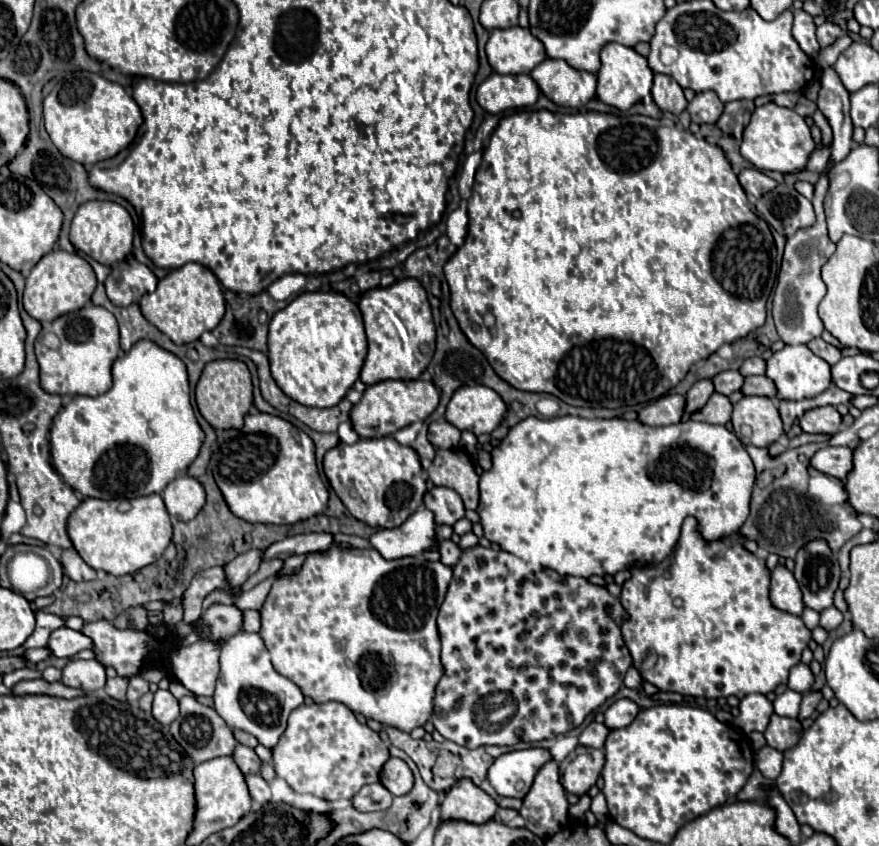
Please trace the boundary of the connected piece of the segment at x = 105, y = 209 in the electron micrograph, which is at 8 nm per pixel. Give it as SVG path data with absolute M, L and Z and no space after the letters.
M92 200L92 202L84 202L76 210L72 226L70 226L70 242L82 254L94 258L96 262L100 262L104 266L112 266L114 262L124 260L126 254L130 254L132 232L134 232L134 224L132 224L130 214L126 212L126 208L122 208L116 202Z

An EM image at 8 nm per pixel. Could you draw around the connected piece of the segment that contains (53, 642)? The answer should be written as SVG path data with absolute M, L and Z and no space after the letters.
M64 626L64 628L58 628L52 632L48 648L52 648L52 654L58 658L72 658L74 654L78 654L84 648L92 650L94 644L86 634L82 634L78 630L70 630Z

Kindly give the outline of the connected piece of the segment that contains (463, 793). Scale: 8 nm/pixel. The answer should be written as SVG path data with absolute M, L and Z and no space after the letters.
M462 778L448 792L440 804L440 822L462 820L472 824L486 824L494 818L498 804L476 784Z

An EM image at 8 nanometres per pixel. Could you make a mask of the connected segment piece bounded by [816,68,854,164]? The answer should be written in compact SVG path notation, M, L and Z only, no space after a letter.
M826 68L824 74L822 74L822 88L820 88L816 104L824 112L824 116L828 118L832 132L834 132L832 154L830 154L832 164L844 160L848 156L848 152L852 150L854 124L850 120L850 100L848 100L848 96L850 94L842 86L834 68Z

